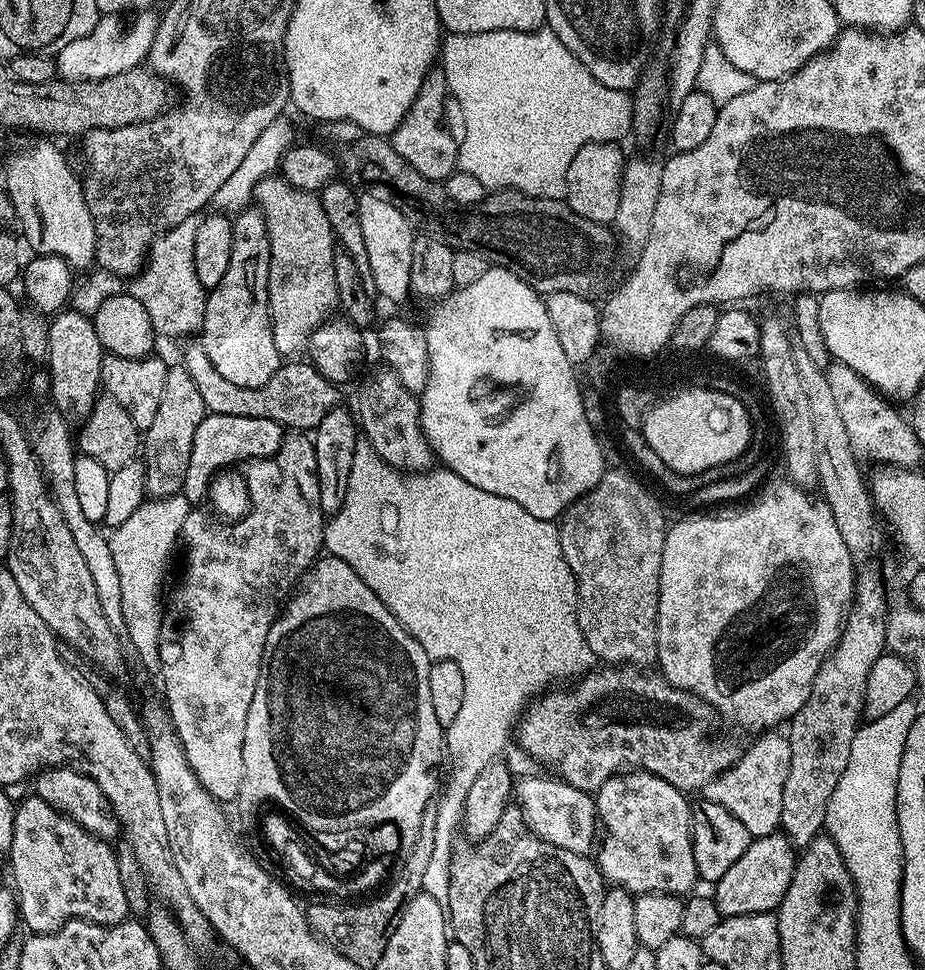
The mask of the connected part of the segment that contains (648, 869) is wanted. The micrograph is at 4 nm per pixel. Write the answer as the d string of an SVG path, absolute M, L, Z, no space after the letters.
M625 770L610 777L601 788L597 788L594 799L599 823L603 831L604 828L608 831L605 836L603 833L595 849L594 863L609 885L624 888L631 894L661 892L681 898L693 891L691 888L698 884L698 877L692 845L692 804L685 793L649 772Z

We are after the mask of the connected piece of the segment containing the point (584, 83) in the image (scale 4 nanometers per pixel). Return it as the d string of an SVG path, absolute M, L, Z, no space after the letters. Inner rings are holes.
M498 30L497 32L479 32L478 34L462 34L461 32L448 34L443 37L438 60L441 65L444 63L442 71L448 83L448 91L454 104L460 107L460 116L464 119L464 137L462 135L459 137L456 153L459 171L478 178L478 182L482 182L482 186L486 186L490 190L511 190L512 192L525 192L528 196L537 196L538 198L564 200L568 195L566 174L570 171L570 161L574 159L574 154L578 154L578 150L582 150L582 146L594 142L610 144L623 141L623 136L627 132L631 133L633 131L633 97L628 92L614 90L610 86L602 86L602 82L598 82L598 78L594 78L594 74L590 74L590 70L586 70L586 66L582 66L582 62L578 62L578 58L574 54L570 54L570 50L566 50L566 46L562 46L562 42L550 30L537 30L535 32ZM578 110L590 110L590 112L600 110L598 114L602 114L604 136L532 136L532 126L538 126L538 124L532 124L532 120L538 122L538 116L540 116L540 114L532 116L532 112L578 112Z

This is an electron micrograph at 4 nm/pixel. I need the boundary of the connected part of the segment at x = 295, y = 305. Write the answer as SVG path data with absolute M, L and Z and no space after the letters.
M279 174L268 175L257 182L254 204L264 216L270 238L268 309L272 315L274 344L281 358L300 358L309 351L315 331L322 327L338 308L334 282L334 254L338 251L338 240L330 226L330 220L326 218L326 210L322 210L319 195L290 186Z

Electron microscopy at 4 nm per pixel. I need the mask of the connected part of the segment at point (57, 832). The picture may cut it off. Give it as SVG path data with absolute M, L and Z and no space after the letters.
M29 794L24 801L15 805L14 834L12 835L12 880L14 895L18 901L18 914L32 934L56 932L71 920L89 920L95 924L120 924L129 919L130 909L126 890L122 886L120 861L117 853L112 853L112 844L86 831L69 816L63 816L50 802Z

